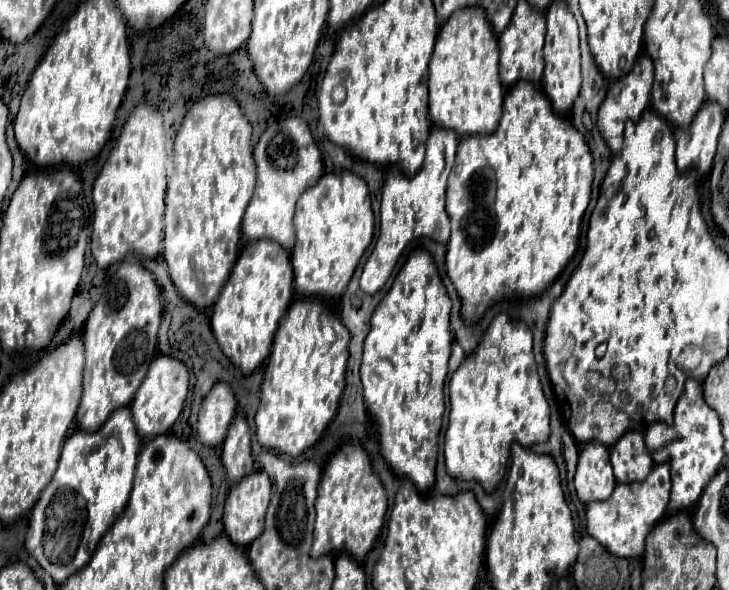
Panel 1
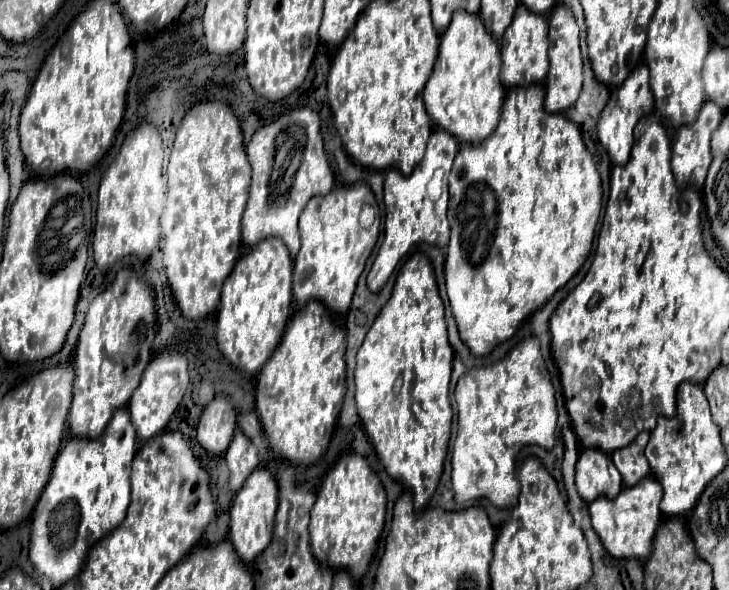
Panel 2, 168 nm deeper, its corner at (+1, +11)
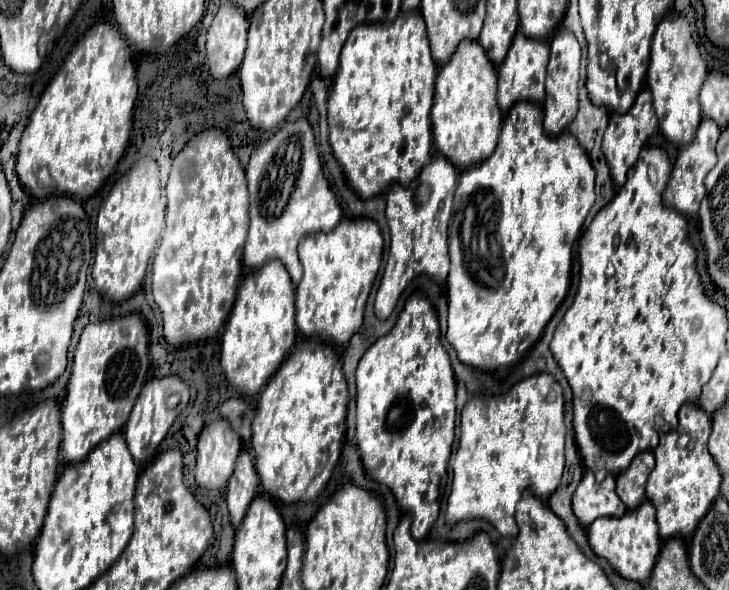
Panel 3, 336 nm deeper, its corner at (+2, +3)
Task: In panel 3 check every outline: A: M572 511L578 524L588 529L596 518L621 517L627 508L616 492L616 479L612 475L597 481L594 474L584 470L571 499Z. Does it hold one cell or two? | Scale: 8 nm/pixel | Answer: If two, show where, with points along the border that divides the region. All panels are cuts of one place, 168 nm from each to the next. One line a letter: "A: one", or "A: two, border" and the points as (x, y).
A: one

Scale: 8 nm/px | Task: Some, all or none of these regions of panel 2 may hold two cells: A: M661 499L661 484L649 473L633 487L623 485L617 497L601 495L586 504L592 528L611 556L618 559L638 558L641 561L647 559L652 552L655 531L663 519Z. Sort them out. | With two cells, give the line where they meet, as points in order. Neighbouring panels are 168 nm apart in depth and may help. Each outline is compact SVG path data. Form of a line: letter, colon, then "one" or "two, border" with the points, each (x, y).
A: one

